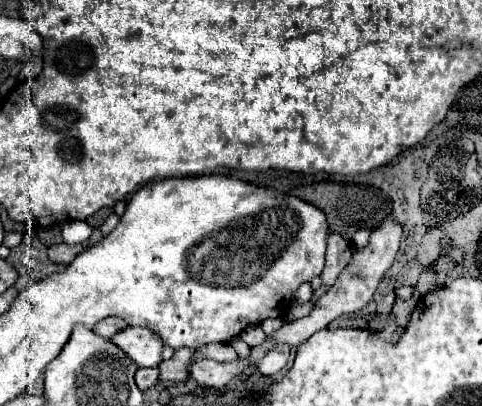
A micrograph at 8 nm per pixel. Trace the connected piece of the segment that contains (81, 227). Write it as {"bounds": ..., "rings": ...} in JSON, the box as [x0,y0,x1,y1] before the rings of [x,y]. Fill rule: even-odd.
{"bounds":[63,222,93,244],"rings":[[[69,222],[63,226],[63,242],[65,244],[79,244],[91,236],[93,228],[87,222]]]}

